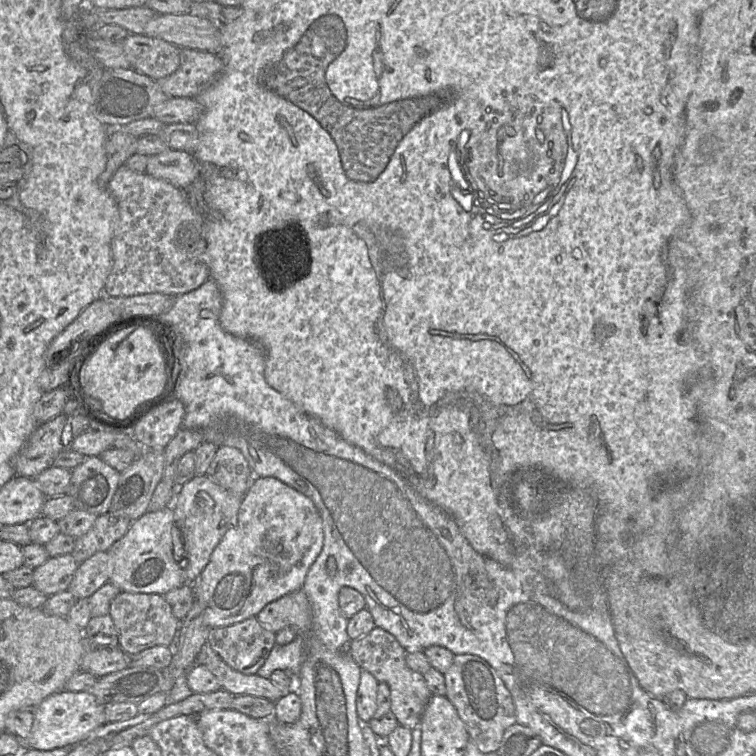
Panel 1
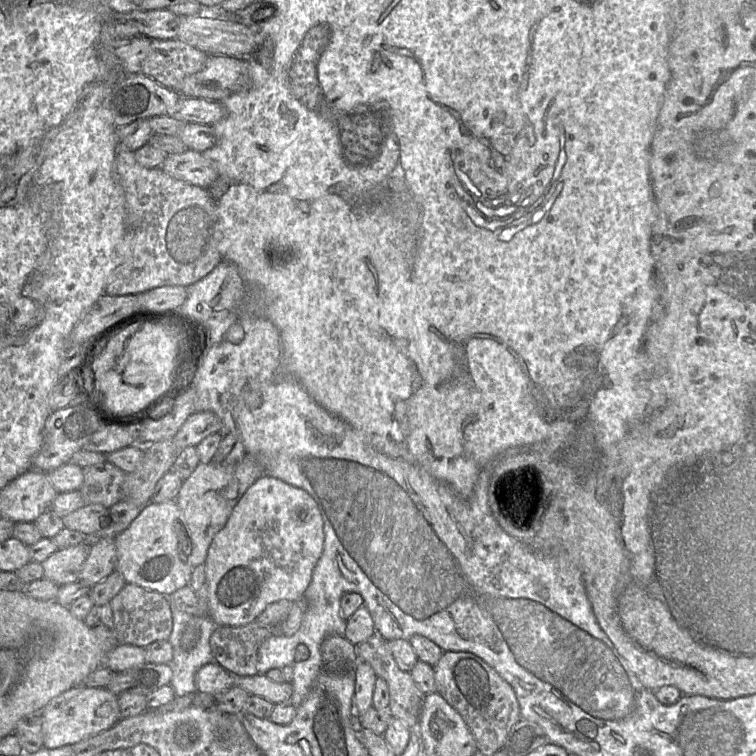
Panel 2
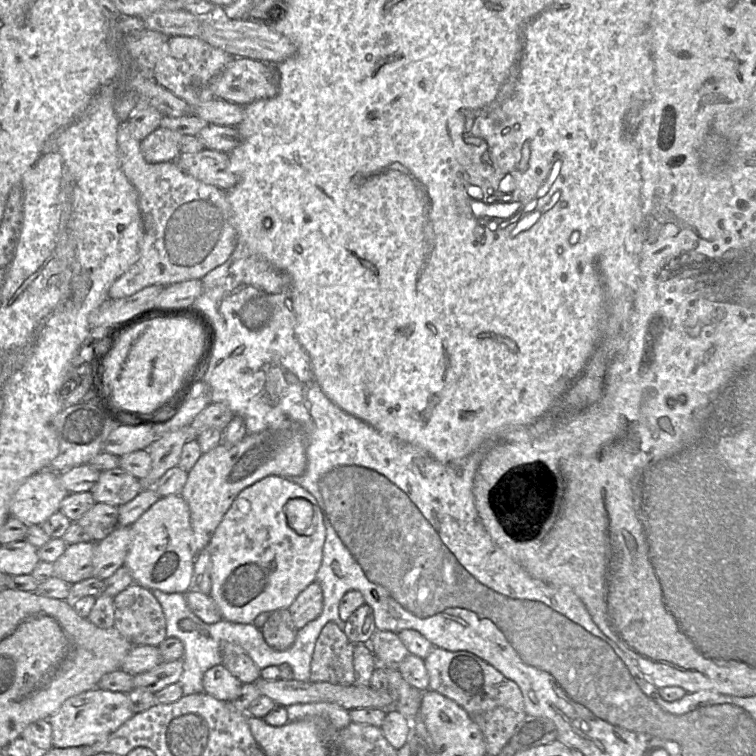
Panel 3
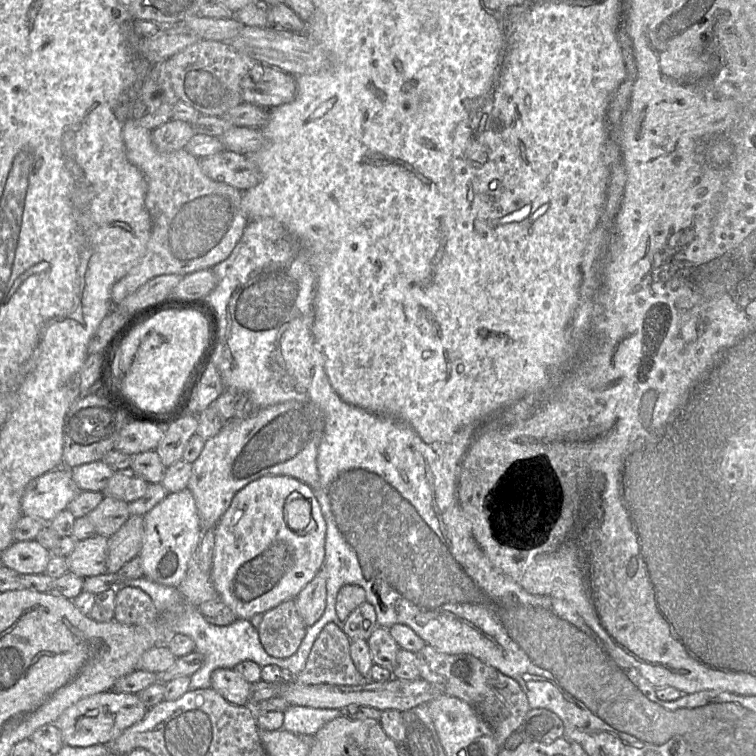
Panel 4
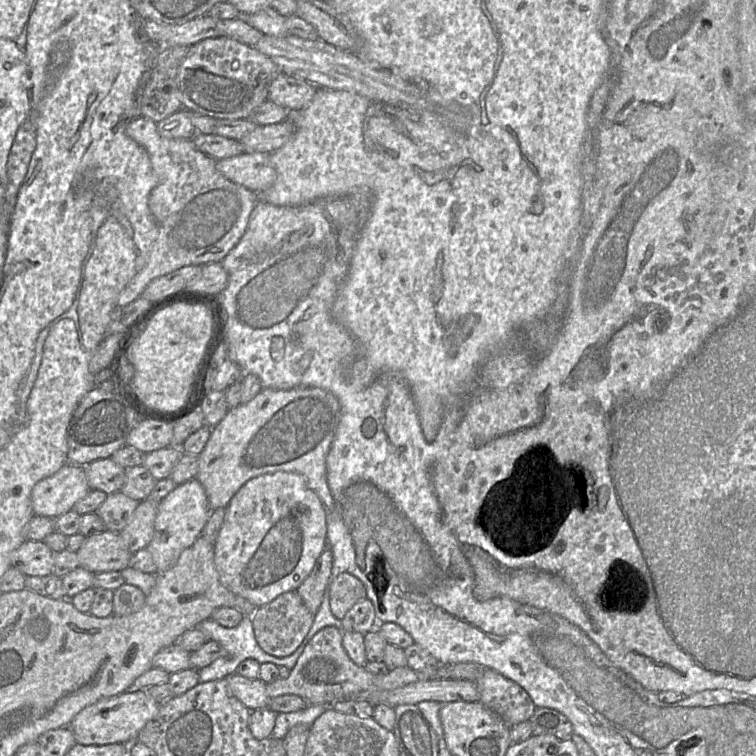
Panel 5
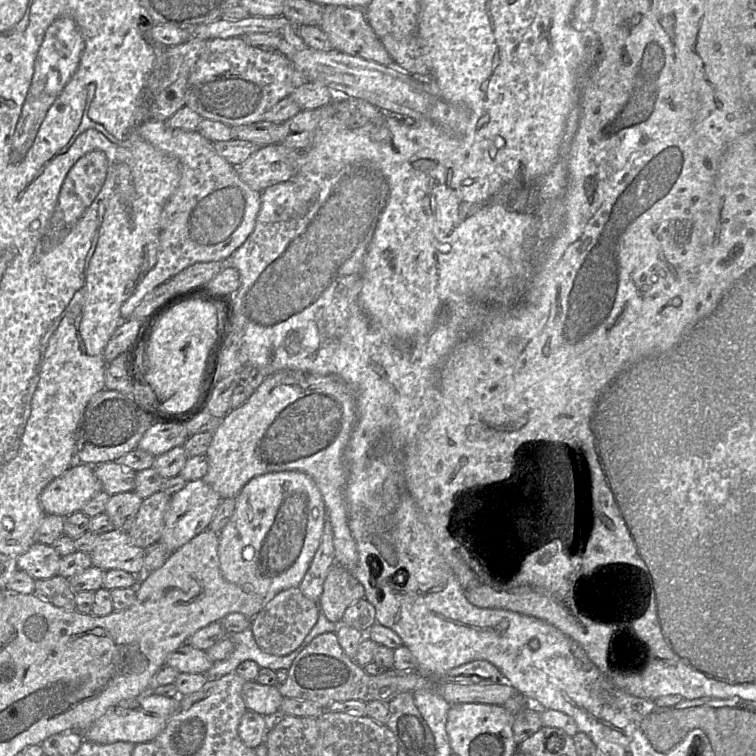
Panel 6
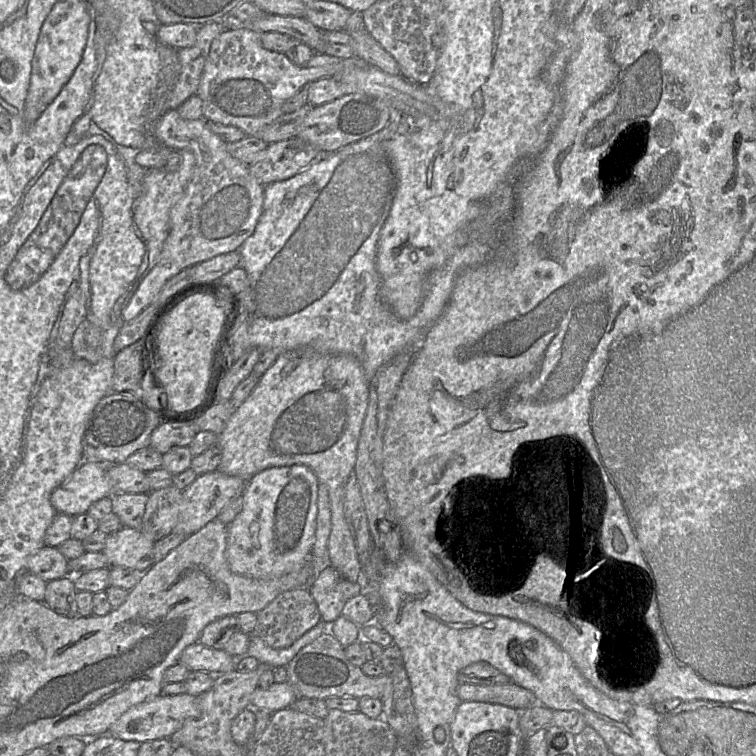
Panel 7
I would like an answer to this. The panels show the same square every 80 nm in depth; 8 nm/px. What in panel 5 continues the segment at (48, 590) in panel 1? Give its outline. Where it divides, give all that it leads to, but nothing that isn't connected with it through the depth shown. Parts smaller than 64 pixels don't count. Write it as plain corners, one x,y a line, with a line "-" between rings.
110,530
85,537
76,554
79,567
92,573
121,571
130,566
133,555
119,532

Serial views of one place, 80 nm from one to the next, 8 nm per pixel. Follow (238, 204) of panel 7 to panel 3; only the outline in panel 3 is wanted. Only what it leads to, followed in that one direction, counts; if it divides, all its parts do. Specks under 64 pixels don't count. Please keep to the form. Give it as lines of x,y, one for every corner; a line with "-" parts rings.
128,120
120,123
117,141
122,170
138,193
143,236
138,260
112,283
108,297
119,299
130,296
153,284
167,286
190,279
201,280
231,256
237,243
237,231
227,192
183,172
175,161
147,162
141,152
141,141
134,138
129,130

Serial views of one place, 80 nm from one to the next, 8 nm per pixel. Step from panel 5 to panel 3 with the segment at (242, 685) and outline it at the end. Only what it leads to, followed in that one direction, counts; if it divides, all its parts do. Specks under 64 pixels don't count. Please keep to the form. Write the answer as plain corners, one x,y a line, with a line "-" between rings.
222,664
210,668
203,675
204,692
225,702
232,702
240,695
242,684

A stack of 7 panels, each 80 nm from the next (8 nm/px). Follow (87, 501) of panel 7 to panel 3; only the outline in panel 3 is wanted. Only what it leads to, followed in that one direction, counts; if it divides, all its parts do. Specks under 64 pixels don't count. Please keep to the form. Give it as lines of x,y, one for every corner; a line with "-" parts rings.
44,469
28,477
15,491
9,514
28,526
40,525
60,508
68,491
60,482
59,473

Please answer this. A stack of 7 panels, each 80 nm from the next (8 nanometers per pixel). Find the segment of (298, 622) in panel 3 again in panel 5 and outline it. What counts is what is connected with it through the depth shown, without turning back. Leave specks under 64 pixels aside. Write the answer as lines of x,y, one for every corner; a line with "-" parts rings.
327,545
316,560
310,574
296,590
305,606
314,615
317,613
331,581
332,563
332,551

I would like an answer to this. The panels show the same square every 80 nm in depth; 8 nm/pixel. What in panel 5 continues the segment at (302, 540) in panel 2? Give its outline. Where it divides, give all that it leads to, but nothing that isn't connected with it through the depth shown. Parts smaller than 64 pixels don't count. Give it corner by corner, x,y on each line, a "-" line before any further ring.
277,471
249,479
232,497
214,543
214,562
223,586
261,607
285,592
297,590
326,546
327,511
321,499
302,475

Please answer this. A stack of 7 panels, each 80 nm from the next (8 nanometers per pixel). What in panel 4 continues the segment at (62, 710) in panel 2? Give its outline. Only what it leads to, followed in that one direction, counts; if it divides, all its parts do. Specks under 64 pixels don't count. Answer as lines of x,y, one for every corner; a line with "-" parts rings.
106,691
79,700
67,708
54,724
60,729
64,745
76,747
107,745
127,728
142,720
148,710
137,694

